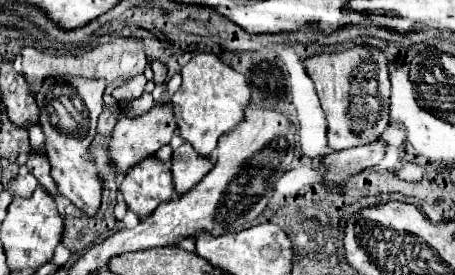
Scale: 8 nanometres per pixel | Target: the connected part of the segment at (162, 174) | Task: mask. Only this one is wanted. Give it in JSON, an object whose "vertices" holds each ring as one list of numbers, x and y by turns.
{"vertices":[[148,156,142,160,142,164,136,164,130,168,130,172,126,172,120,184,120,192,128,208,134,210,140,218,146,218,160,202,176,196,172,170,156,156]]}

